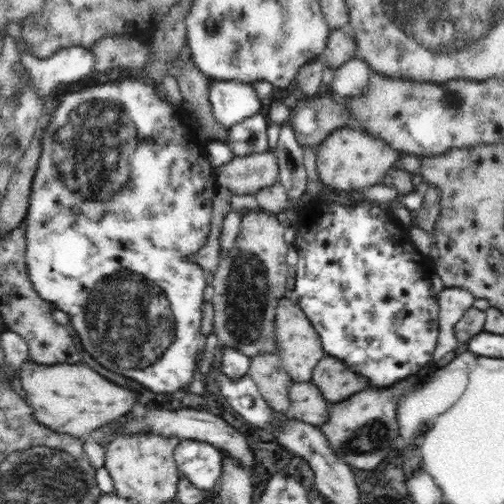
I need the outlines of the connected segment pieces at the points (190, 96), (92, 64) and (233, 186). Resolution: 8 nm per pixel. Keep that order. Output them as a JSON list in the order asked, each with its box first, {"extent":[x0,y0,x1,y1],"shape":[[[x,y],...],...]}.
[{"extent":[167,54,229,146],"shape":[[[182,54],[169,63],[167,73],[179,84],[183,100],[192,104],[191,113],[197,120],[197,128],[204,132],[203,137],[207,141],[220,141],[229,146],[228,130],[215,120],[208,99],[211,78],[203,75],[191,57],[186,59]]]},{"extent":[19,43,96,99],"shape":[[[19,43],[19,62],[25,67],[38,95],[48,99],[54,86],[76,82],[90,76],[96,68],[96,57],[91,48],[66,47],[46,59],[34,57],[23,43]]]},{"extent":[214,149,279,195],"shape":[[[277,149],[244,157],[232,157],[230,162],[214,171],[217,186],[229,188],[234,195],[254,195],[258,190],[279,183]]]}]

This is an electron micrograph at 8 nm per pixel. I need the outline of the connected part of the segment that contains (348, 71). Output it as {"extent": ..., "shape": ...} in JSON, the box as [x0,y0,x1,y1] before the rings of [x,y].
{"extent":[329,59,372,98],"shape":[[[362,59],[350,60],[336,69],[329,91],[332,95],[344,96],[344,98],[360,96],[368,92],[370,72],[372,70],[369,65]]]}

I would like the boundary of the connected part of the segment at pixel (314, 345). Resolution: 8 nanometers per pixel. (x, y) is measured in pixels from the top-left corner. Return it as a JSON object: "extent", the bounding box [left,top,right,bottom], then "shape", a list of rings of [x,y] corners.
{"extent":[275,296,326,382],"shape":[[[286,296],[278,301],[278,306],[275,308],[275,336],[277,355],[282,361],[283,370],[291,376],[294,382],[310,381],[315,364],[326,356],[326,352],[310,319]]]}

